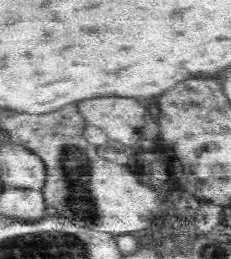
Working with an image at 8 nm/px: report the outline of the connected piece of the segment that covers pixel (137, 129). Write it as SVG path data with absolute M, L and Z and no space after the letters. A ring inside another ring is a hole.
M99 96L77 102L87 124L102 128L106 135L125 146L139 146L143 139L142 126L147 122L145 106L137 98Z

